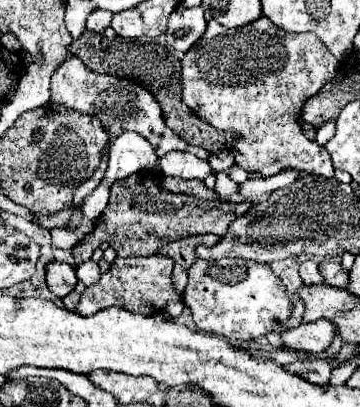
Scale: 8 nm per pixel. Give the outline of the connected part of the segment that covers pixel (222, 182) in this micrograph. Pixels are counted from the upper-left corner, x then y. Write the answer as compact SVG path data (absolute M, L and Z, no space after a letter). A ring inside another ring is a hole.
M223 170L223 172L219 172L219 174L217 174L217 184L215 184L215 190L221 194L221 200L225 200L225 198L229 198L231 194L237 194L239 184L237 184L237 182L233 182L233 180L229 178L227 170Z

